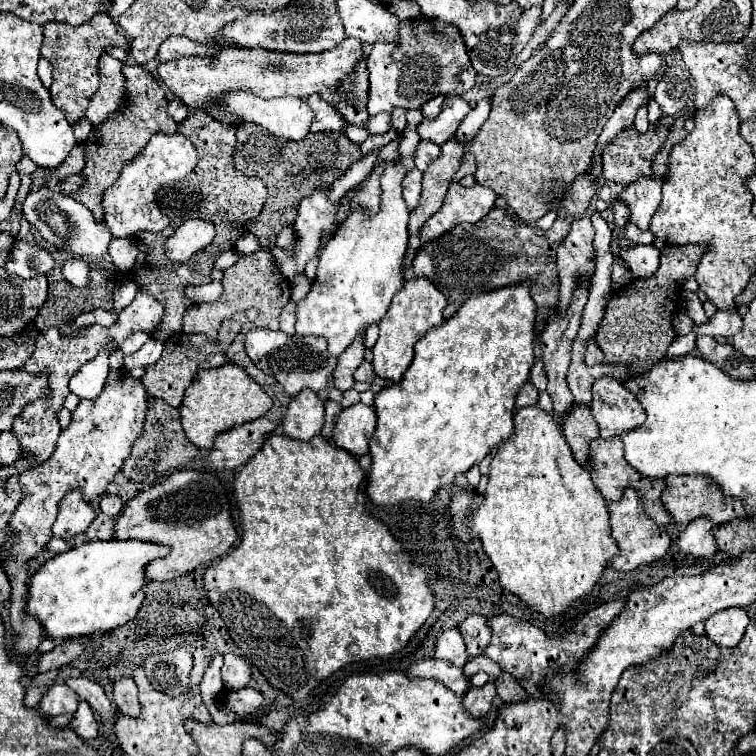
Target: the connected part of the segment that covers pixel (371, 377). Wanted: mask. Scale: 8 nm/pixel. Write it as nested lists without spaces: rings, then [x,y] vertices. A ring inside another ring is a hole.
[[[363,361],[359,365],[359,369],[355,371],[355,381],[367,381],[367,383],[377,385],[377,387],[385,387],[385,385],[391,383],[391,381],[385,381],[385,379],[377,379],[377,375],[373,373],[373,367],[371,367],[369,361]]]

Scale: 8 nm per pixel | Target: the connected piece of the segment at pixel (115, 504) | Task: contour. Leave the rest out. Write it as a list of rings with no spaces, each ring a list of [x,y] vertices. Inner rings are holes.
[[[103,495],[99,501],[99,509],[101,513],[109,515],[109,517],[117,517],[123,511],[123,503],[119,495]]]

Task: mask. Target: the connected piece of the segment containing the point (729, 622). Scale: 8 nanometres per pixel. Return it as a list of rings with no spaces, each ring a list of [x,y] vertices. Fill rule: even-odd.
[[[731,607],[731,609],[711,615],[705,621],[705,633],[713,641],[717,641],[717,645],[735,647],[743,639],[747,625],[749,625],[749,617],[747,617],[745,609]]]

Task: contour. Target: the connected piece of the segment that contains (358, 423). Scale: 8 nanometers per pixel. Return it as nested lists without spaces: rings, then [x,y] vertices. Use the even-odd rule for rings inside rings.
[[[357,403],[349,409],[343,409],[335,431],[333,431],[333,441],[337,447],[345,449],[347,453],[361,457],[369,453],[369,439],[375,431],[377,415],[375,409],[363,403]]]

